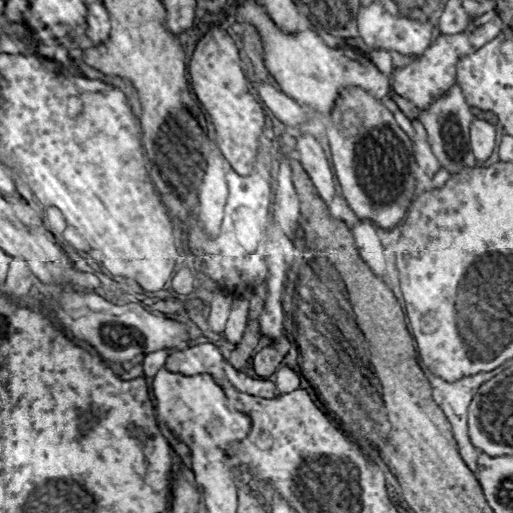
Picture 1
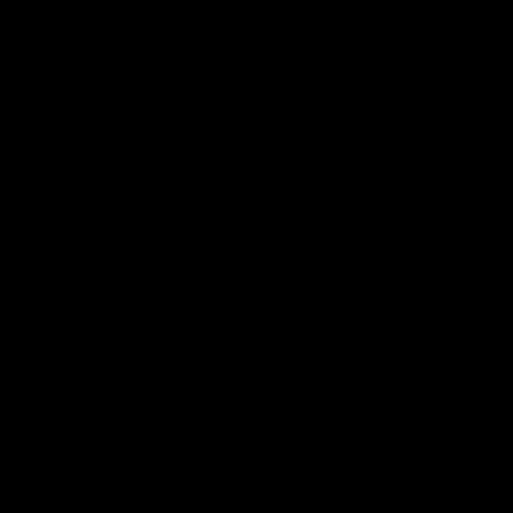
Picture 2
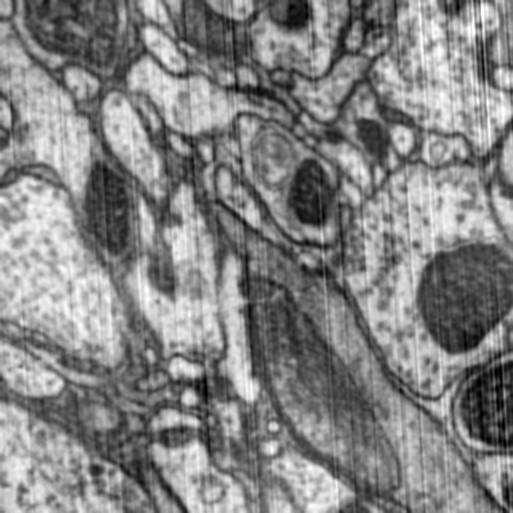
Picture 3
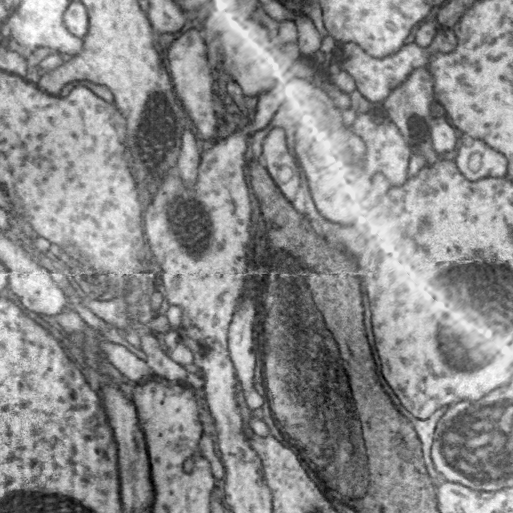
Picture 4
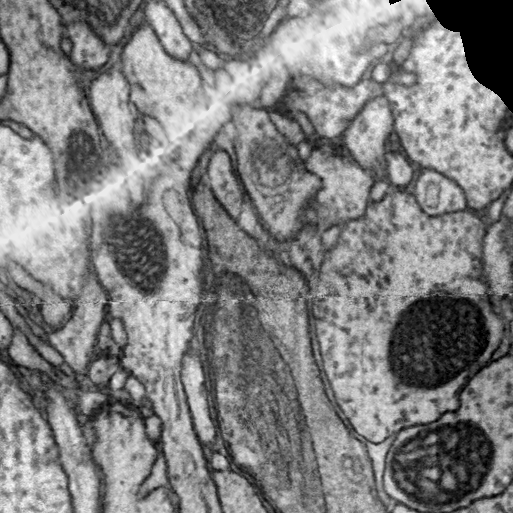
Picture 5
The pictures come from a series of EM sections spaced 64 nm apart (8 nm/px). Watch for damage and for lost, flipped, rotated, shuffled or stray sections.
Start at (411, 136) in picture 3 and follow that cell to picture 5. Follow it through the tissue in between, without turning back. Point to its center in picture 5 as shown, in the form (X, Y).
(400, 172)

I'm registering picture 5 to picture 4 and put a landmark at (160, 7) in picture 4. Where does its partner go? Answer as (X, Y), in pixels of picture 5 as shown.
(82, 48)

